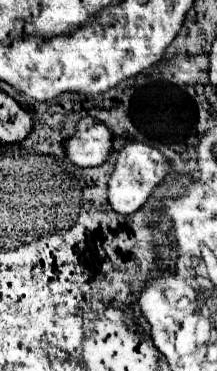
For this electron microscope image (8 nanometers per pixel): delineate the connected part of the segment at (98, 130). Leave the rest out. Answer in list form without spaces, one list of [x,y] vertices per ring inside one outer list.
[[[94,117],[78,121],[74,135],[64,141],[66,157],[78,167],[96,167],[108,159],[112,149],[112,133]]]

